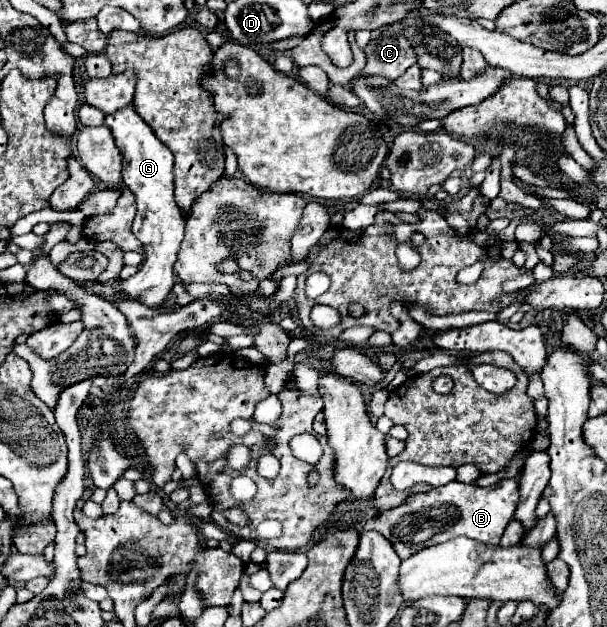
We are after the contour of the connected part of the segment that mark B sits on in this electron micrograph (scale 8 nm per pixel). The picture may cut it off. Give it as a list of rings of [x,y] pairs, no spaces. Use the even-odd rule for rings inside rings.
[[[519,475],[511,479],[503,479],[491,487],[451,481],[443,487],[431,489],[429,493],[411,495],[399,507],[379,513],[379,519],[367,521],[365,529],[375,529],[381,535],[385,535],[393,543],[401,559],[407,559],[409,555],[429,545],[445,543],[459,535],[465,535],[469,539],[487,545],[499,545],[499,539],[507,523],[513,519],[517,503],[519,503]]]

